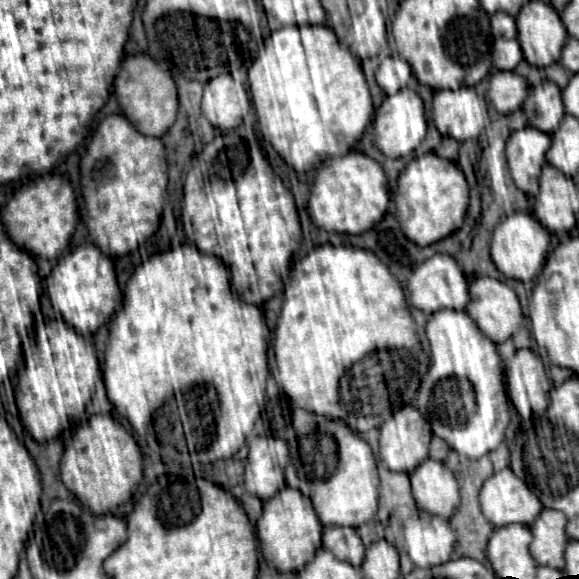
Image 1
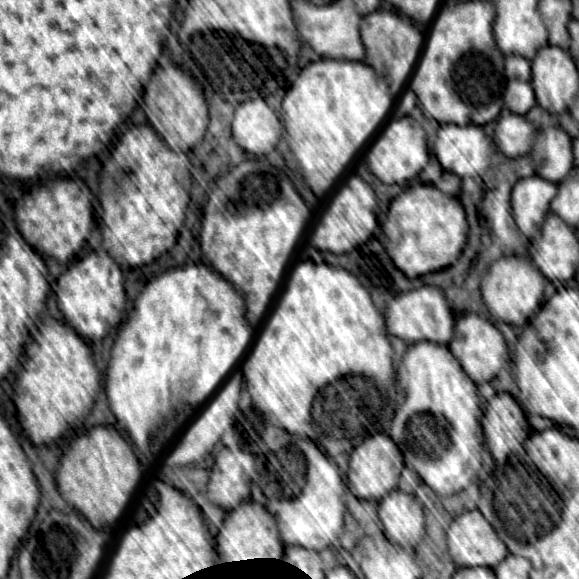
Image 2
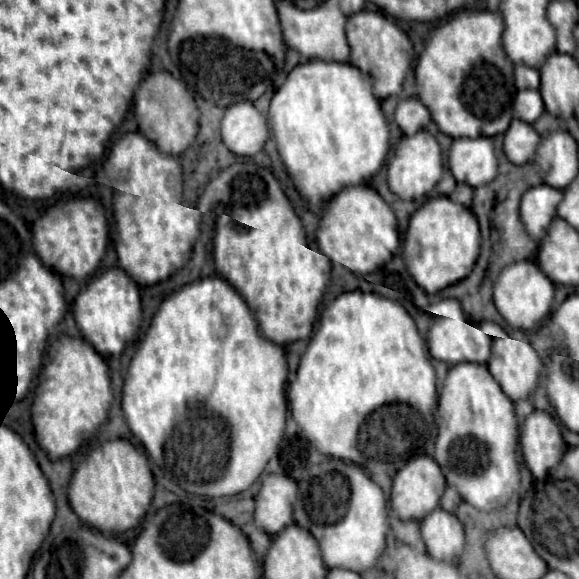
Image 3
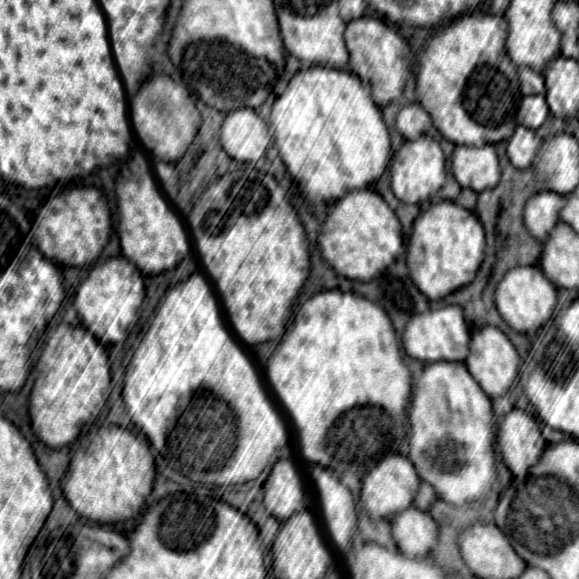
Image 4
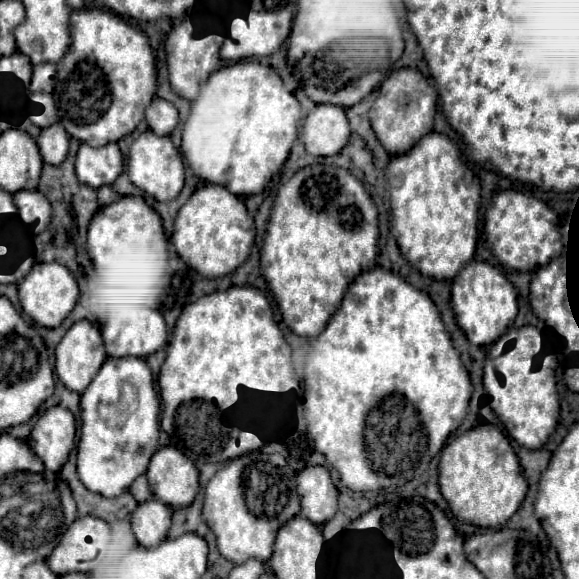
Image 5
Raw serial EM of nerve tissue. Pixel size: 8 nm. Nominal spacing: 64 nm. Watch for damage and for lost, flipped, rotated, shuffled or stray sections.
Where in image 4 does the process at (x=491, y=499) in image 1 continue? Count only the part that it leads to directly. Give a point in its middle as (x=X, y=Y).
(x=492, y=558)

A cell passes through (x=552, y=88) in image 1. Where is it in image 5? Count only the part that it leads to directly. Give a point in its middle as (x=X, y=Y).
(x=17, y=163)

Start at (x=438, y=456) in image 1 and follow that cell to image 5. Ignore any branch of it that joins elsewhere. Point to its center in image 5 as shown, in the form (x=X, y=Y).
(x=138, y=489)

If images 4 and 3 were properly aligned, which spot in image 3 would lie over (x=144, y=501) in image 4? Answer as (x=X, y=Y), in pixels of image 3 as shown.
(x=143, y=509)

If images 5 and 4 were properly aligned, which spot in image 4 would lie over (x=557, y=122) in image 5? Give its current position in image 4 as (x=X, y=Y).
(x=33, y=118)

